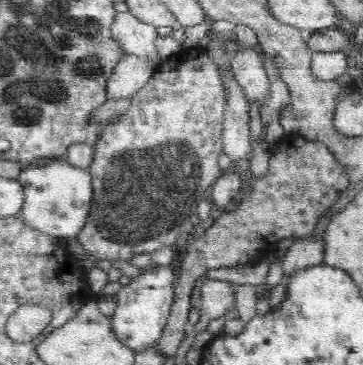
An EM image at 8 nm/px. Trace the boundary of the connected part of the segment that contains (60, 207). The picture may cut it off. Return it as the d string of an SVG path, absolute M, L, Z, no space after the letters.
M63 158L24 168L17 180L24 190L24 206L20 211L30 228L67 239L76 236L90 219L93 186L88 168L69 165Z

